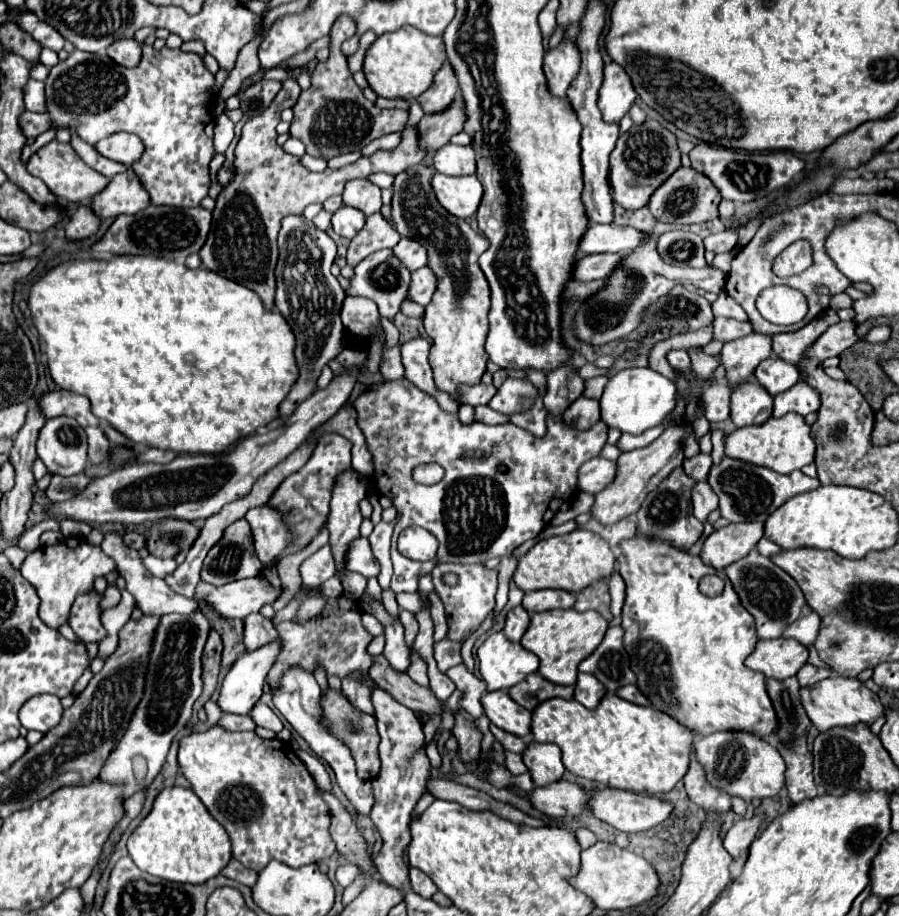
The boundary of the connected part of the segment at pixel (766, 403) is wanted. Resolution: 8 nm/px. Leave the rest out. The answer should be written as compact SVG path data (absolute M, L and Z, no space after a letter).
M756 380L740 384L730 398L730 420L736 428L764 424L772 416L772 396Z

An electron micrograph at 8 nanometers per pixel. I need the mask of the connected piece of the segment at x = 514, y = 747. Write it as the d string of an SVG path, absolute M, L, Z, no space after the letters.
M490 726L490 732L494 734L496 742L502 744L504 750L508 750L508 752L516 752L516 754L524 752L524 748L526 748L526 742L524 742L524 740L520 740L520 738L516 738L516 736L512 736L512 734L504 732L504 730L500 730L498 726Z

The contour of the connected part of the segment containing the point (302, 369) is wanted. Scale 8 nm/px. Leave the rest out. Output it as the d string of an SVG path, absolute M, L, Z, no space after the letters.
M288 216L282 220L278 248L280 258L276 264L276 308L296 336L294 356L298 362L298 378L278 410L280 418L288 418L300 402L308 400L316 392L316 380L322 368L346 346L344 326L340 322L340 308L346 292L342 290L338 278L330 272L330 266L336 258L334 240L304 216Z

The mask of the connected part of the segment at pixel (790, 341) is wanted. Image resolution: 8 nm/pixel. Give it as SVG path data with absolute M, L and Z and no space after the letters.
M828 308L796 332L774 334L772 336L772 354L776 354L778 358L782 358L790 364L800 364L806 358L808 348L836 322L838 322L836 312L832 308Z

